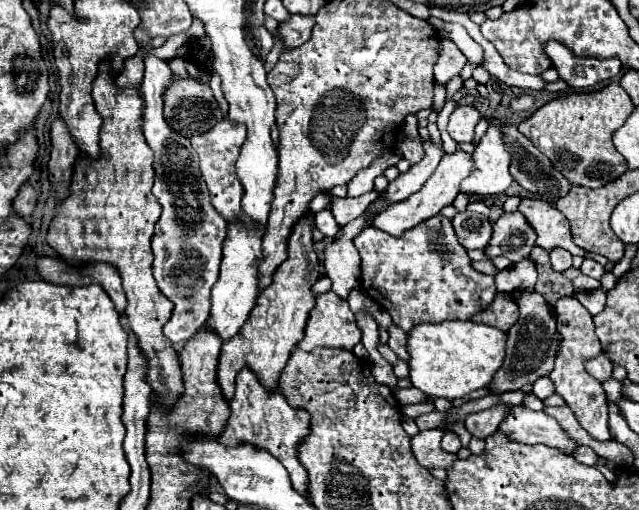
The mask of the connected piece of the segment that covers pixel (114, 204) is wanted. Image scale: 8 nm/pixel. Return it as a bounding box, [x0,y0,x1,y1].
[46,60,182,408]

